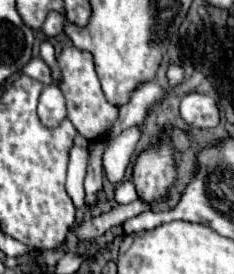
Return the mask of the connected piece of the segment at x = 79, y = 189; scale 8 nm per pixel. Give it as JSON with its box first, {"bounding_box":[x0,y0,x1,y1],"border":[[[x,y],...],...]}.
{"bounding_box":[67,146,89,208],"border":[[[73,146],[69,150],[69,170],[67,170],[67,194],[73,200],[75,208],[81,208],[85,202],[85,192],[83,192],[83,178],[87,172],[87,158],[89,158],[89,150]]]}

